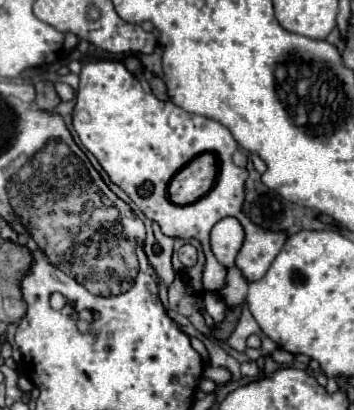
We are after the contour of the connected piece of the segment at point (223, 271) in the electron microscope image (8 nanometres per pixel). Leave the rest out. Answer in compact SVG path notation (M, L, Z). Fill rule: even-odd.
M94 61L94 63L86 63L82 67L80 87L78 87L78 93L76 93L76 107L74 107L72 119L74 119L74 129L80 135L80 141L84 143L84 147L90 153L96 155L96 159L100 161L104 171L110 175L112 183L116 183L122 191L126 191L128 197L138 205L138 209L148 219L152 219L160 225L164 235L168 235L168 237L194 237L202 243L202 249L204 249L204 255L206 255L206 267L204 267L204 277L202 277L204 291L220 293L226 285L228 267L218 263L216 257L210 251L210 229L216 225L216 221L220 221L226 215L232 215L232 217L240 219L240 223L244 225L244 231L246 231L244 245L242 245L242 249L236 257L236 267L242 271L242 275L248 283L254 283L254 281L264 277L270 263L274 261L274 257L284 247L288 235L286 235L286 231L270 231L262 225L254 225L250 221L250 217L246 217L246 213L242 209L242 203L244 203L244 195L246 195L244 193L244 183L246 183L248 171L244 167L238 167L238 165L232 163L232 153L236 151L238 143L234 141L228 127L224 127L222 123L214 121L214 119L188 113L188 111L180 109L178 105L174 105L172 101L160 101L152 93L142 91L140 83L132 77L132 73L126 71L126 67L120 61ZM206 151L208 153L218 153L219 170L214 189L208 195L204 195L202 199L198 199L196 203L174 205L168 199L170 177L174 177L176 171L180 167L184 167L188 161L192 161L196 155L206 153Z

